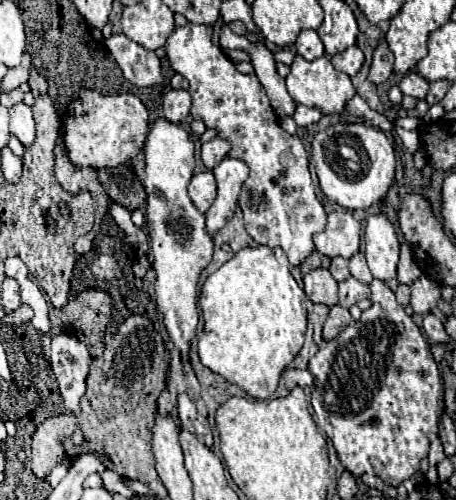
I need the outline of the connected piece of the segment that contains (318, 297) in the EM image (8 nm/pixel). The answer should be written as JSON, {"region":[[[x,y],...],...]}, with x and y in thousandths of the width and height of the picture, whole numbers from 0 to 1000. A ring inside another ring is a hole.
{"region":[[[691,538],[664,554],[669,590],[686,606],[708,606],[717,614],[739,610],[739,562],[717,538]]]}

